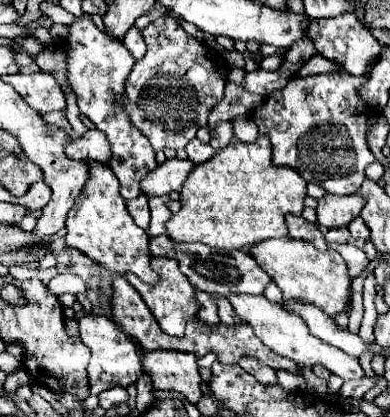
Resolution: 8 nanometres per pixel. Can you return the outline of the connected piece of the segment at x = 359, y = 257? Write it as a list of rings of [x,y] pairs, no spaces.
[[[348,243],[348,245],[330,245],[330,247],[336,249],[342,255],[342,259],[346,261],[348,271],[350,271],[350,279],[356,279],[366,269],[366,265],[370,263],[368,257],[364,255],[364,251],[356,245]]]

